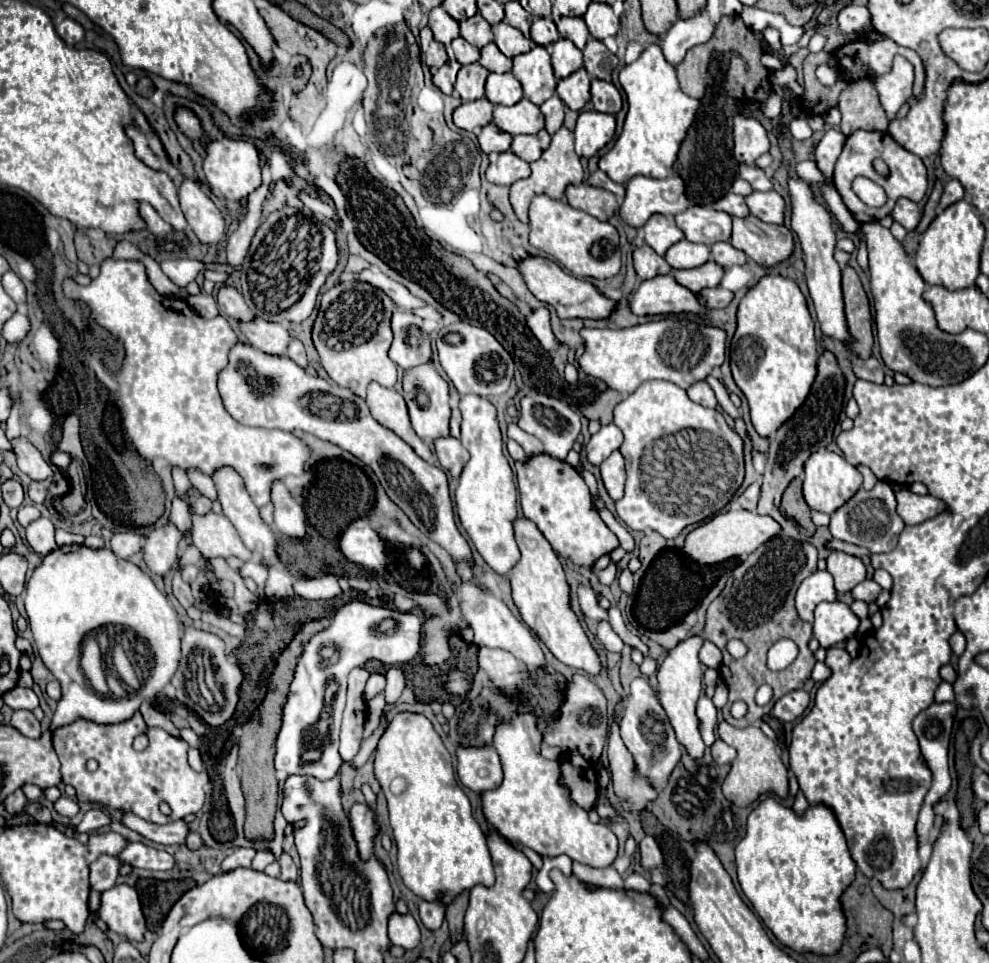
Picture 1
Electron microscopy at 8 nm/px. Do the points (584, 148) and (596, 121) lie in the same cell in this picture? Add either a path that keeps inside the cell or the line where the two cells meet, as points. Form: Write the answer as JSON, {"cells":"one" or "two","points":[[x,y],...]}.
{"cells":"one","points":[[590,150],[595,141]]}

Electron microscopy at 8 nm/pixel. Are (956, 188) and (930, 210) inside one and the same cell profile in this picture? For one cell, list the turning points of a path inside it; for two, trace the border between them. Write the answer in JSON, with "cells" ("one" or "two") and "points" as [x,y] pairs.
{"cells":"two","points":[[937,213],[938,202],[940,196],[942,195],[943,185]]}

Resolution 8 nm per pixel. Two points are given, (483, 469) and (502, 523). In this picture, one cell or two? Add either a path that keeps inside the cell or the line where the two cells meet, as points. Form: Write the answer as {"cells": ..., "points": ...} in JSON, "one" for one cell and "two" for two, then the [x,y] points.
{"cells":"one","points":[[491,497]]}

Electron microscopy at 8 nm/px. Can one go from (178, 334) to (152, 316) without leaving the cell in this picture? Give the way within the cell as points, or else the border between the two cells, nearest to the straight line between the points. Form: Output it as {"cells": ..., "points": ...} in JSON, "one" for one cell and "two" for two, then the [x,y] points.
{"cells":"one","points":[[170,319]]}

